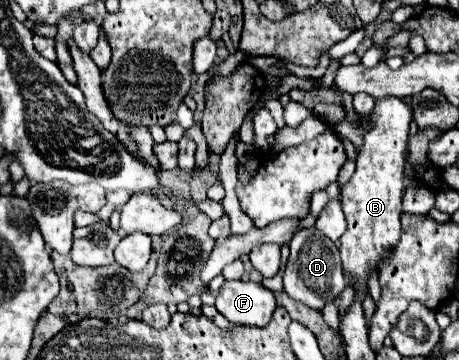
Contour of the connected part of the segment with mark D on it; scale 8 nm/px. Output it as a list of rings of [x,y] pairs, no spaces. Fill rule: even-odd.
[[[316,228],[300,230],[290,242],[290,258],[284,270],[284,292],[314,310],[322,310],[326,302],[334,302],[342,290],[346,288],[346,280],[340,266],[340,254],[332,240],[326,240],[322,232]]]

